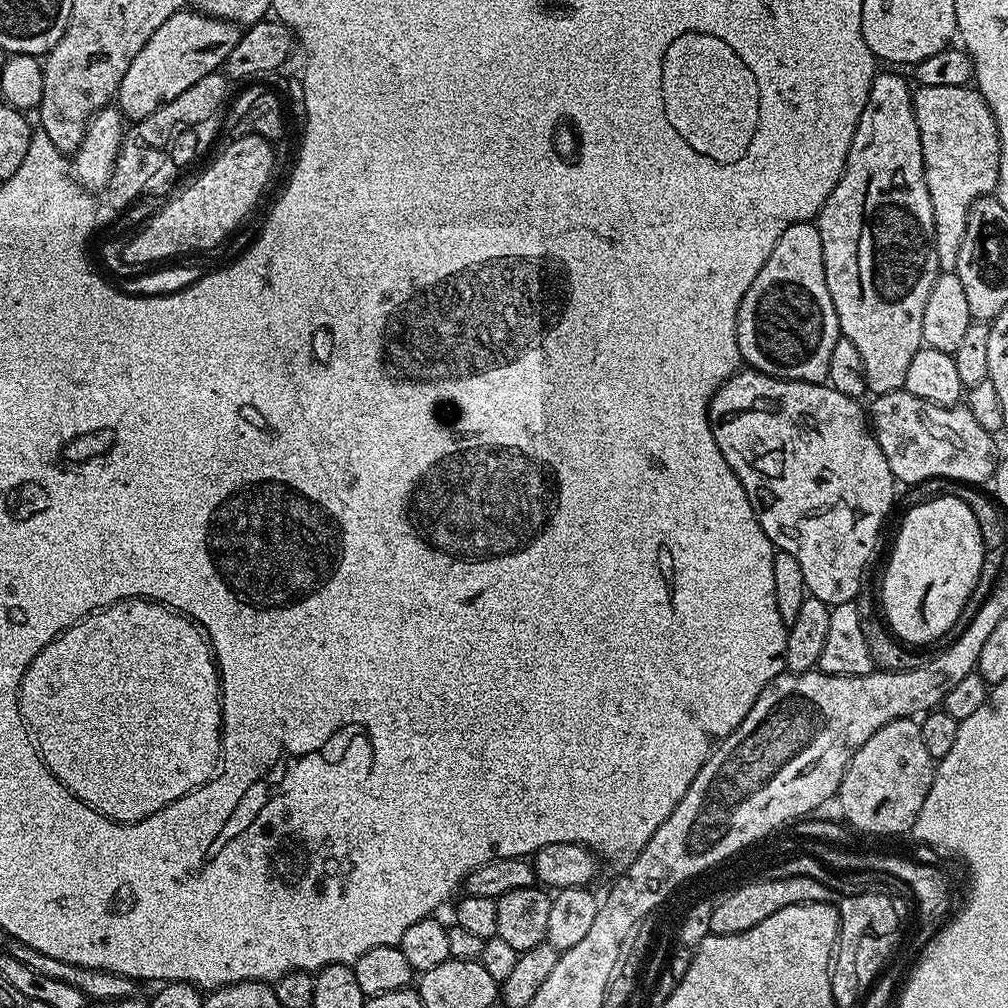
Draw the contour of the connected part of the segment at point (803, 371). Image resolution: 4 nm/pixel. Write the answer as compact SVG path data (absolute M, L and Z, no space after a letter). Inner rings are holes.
M798 222L782 230L782 238L774 242L774 250L770 250L766 266L758 270L758 278L750 282L750 290L746 290L738 306L736 337L740 359L751 371L783 380L797 380L811 384L822 384L827 381L834 342L838 342L842 337L834 302L830 302L830 290L826 290L822 238L815 223Z

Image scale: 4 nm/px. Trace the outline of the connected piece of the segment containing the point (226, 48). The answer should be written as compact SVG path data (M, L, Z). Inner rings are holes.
M181 10L166 18L150 34L150 42L138 50L134 62L130 62L130 70L122 78L114 97L121 113L132 122L144 120L158 111L161 104L178 98L182 90L190 90L198 78L223 69L230 50L238 46L240 33L241 29L229 20L215 20L195 10Z

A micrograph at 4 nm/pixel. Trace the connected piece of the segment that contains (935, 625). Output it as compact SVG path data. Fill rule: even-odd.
M934 496L907 510L892 557L884 568L879 603L892 635L905 645L920 646L916 644L942 639L956 623L961 623L960 615L970 604L982 572L984 547L974 510L962 498Z

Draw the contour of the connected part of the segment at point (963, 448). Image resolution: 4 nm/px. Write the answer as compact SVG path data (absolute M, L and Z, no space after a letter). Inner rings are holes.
M903 387L893 392L882 392L871 397L870 427L876 437L882 454L886 454L886 462L890 462L890 470L897 481L904 486L920 484L922 481L942 478L943 480L957 480L973 486L983 485L991 481L998 451L993 433L982 430L974 414L966 406L947 408L934 402L926 402L914 394L910 394Z

